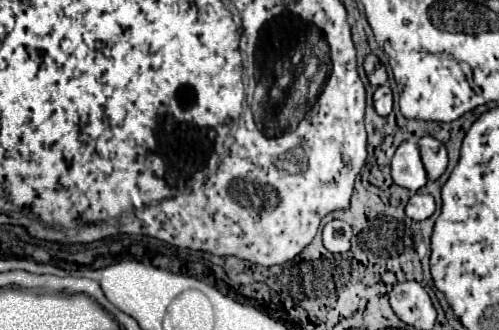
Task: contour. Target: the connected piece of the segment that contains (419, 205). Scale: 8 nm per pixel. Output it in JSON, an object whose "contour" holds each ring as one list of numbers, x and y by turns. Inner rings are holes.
{"contour":[[416,193,414,197,410,197,406,205,406,215,414,221,422,221,422,219,428,219,434,213,434,209,436,205,430,193]]}

